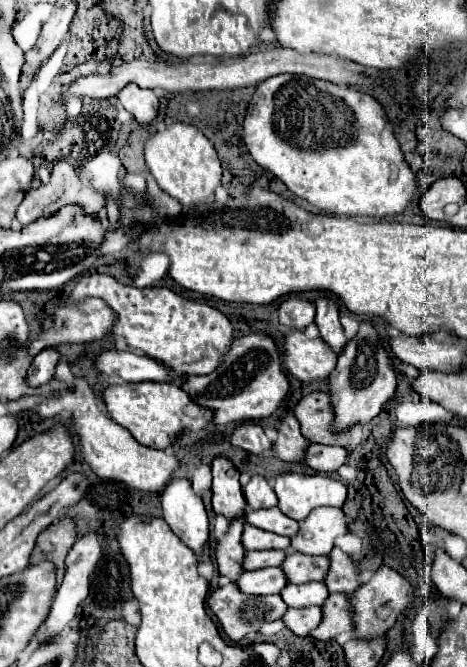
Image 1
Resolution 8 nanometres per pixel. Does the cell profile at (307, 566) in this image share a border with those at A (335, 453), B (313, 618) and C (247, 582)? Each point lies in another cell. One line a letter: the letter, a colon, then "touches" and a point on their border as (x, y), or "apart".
A: apart
B: apart
C: touches (285, 574)

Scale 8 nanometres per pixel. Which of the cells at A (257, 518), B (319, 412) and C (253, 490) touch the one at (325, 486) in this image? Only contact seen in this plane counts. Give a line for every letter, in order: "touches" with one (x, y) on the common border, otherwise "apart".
A: touches (286, 514)
B: apart
C: touches (275, 493)

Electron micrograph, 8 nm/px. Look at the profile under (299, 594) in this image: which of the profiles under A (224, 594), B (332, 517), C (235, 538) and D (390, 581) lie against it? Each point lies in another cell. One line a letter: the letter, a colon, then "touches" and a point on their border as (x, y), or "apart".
A: touches (284, 600)
B: apart
C: apart
D: apart

